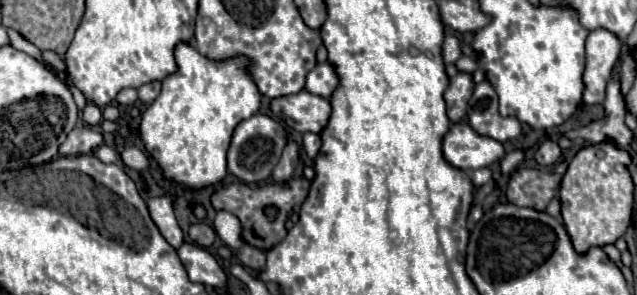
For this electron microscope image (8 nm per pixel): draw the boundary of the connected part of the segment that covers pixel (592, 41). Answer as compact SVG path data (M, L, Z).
M606 29L590 31L586 39L586 69L584 69L584 95L586 105L602 103L606 97L606 83L610 71L620 55L620 41L614 33Z

